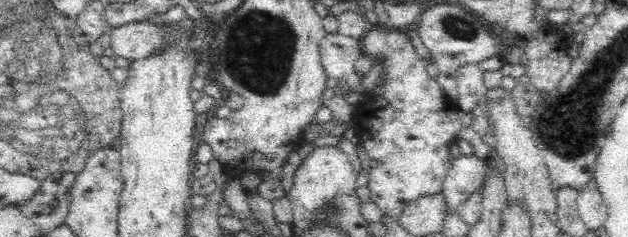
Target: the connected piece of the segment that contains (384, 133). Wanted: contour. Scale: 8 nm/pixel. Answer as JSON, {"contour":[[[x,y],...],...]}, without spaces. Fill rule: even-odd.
{"contour":[[[385,24],[372,26],[361,37],[361,50],[362,56],[369,57],[373,65],[379,58],[384,59],[384,69],[381,74],[384,77],[384,87],[379,95],[372,94],[362,105],[353,110],[353,129],[369,158],[369,168],[366,173],[371,201],[377,204],[384,215],[398,218],[410,202],[442,191],[449,166],[455,159],[449,155],[449,147],[459,138],[458,132],[463,128],[459,116],[461,110],[458,106],[445,106],[449,100],[442,93],[438,82],[427,72],[425,61],[419,57],[405,31],[391,30]]]}

